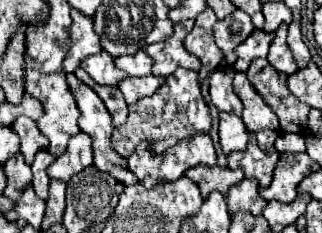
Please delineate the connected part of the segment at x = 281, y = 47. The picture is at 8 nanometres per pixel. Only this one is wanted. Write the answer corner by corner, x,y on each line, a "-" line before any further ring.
281,24
275,32
275,40
271,42
271,50
269,50
269,56
267,60
271,62
271,66
283,74
293,74
297,72
297,64
293,60
293,54
285,42
287,38
287,24

